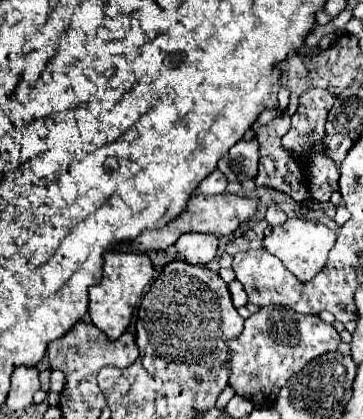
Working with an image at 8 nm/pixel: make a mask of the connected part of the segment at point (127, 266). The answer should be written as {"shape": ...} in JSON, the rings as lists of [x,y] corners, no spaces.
{"shape":[[[105,252],[103,254],[103,278],[89,293],[89,315],[93,324],[103,330],[111,340],[119,338],[129,326],[133,312],[145,294],[145,286],[153,280],[153,262],[147,254],[139,252]]]}

